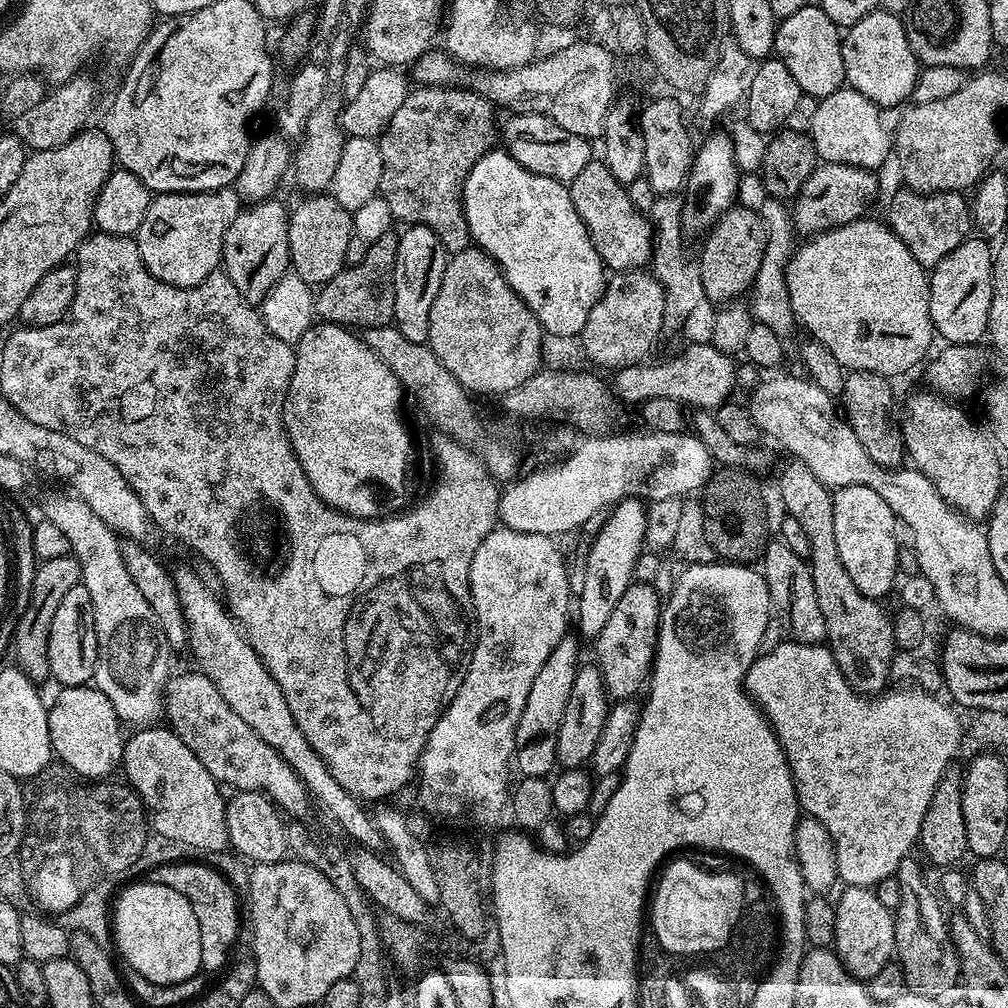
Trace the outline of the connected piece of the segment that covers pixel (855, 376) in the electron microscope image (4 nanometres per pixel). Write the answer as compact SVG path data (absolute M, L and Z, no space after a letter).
M849 371L845 375L842 404L846 406L844 416L854 430L858 442L862 443L866 454L883 468L897 467L904 458L903 435L894 424L894 392L887 377L875 374L874 371Z

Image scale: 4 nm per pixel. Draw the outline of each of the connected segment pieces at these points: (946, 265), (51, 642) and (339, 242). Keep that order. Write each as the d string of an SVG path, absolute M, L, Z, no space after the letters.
M966 239L958 250L950 250L928 278L932 326L935 335L948 344L980 344L988 335L994 252L988 249L987 239L979 239Z
M84 583L74 586L74 590L70 590L64 597L62 603L58 606L58 611L55 612L54 618L50 622L50 630L48 631L48 661L50 662L50 676L54 681L57 680L57 685L66 688L83 688L93 683L96 675L96 659L98 658L98 634L94 634L94 602L90 602L90 590L86 590Z
M308 194L288 217L288 259L290 268L308 284L319 286L330 282L334 274L346 267L346 246L354 234L352 213L338 203L331 194Z

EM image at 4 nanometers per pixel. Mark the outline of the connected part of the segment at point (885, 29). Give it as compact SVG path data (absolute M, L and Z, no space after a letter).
M883 10L866 14L843 33L842 62L847 87L870 98L881 110L896 108L911 97L922 67L906 38L903 19Z

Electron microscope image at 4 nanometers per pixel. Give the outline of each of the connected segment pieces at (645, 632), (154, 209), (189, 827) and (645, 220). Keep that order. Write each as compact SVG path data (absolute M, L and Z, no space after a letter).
M637 582L628 587L626 594L622 594L618 601L618 606L614 606L602 634L595 638L594 663L600 669L606 690L613 701L639 697L649 679L652 658L656 654L656 629L660 626L662 607L662 596L654 588L651 583Z
M161 192L149 199L146 218L142 218L142 226L138 226L134 239L146 270L150 270L154 278L170 286L189 288L198 286L221 267L224 235L230 219L230 211L222 197L220 192Z
M144 726L133 736L129 735L124 741L124 758L122 772L125 772L127 783L140 796L146 809L146 815L150 821L153 833L165 836L176 844L185 844L188 848L201 848L204 852L220 852L229 847L228 831L226 830L226 796L223 796L221 785L216 783L215 778L194 758L194 750L178 738L171 727Z
M594 158L589 164L582 166L578 178L574 178L571 182L570 191L574 210L578 210L578 218L582 218L582 222L590 234L590 242L594 242L594 250L598 250L605 269L616 274L631 272L643 269L651 261L654 233L649 217L643 211L635 208L628 197L627 187L616 181L614 174L610 174L610 170L604 165L603 159Z

